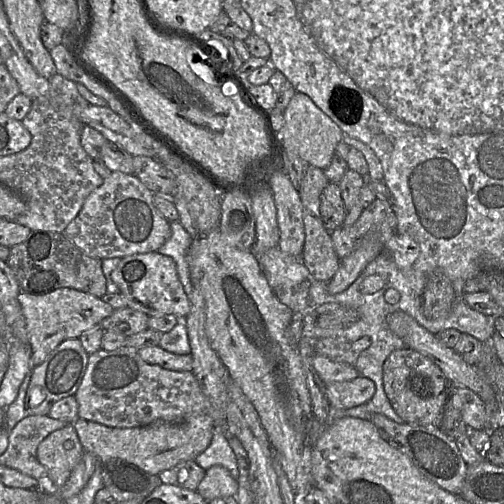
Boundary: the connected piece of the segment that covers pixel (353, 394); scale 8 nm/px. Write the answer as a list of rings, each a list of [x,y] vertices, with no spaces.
[[[361,374],[349,381],[325,385],[329,405],[343,410],[368,402],[374,396],[375,390],[375,383]]]

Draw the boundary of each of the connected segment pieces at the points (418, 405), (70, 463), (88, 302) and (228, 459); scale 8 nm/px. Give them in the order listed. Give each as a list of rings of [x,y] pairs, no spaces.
[[[407,347],[394,350],[383,364],[383,385],[392,408],[406,423],[439,427],[451,384],[430,358]]]
[[[67,424],[49,434],[38,446],[37,459],[47,470],[52,489],[60,489],[85,453],[77,432]]]
[[[58,288],[43,295],[20,292],[17,299],[26,321],[31,351],[30,365],[32,368],[41,364],[61,342],[67,339],[79,338],[84,332],[100,327],[101,322],[114,312],[112,306],[102,298],[73,288]]]
[[[215,427],[209,447],[199,454],[195,461],[204,471],[215,465],[222,466],[238,481],[237,460],[227,438],[228,434],[225,431]]]

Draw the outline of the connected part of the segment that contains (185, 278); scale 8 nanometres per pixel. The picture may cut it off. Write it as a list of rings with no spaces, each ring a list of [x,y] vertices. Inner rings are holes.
[[[177,220],[171,222],[171,236],[158,249],[159,253],[170,256],[174,260],[179,279],[188,297],[193,290],[187,256],[192,241],[192,237],[181,224],[180,220]]]

